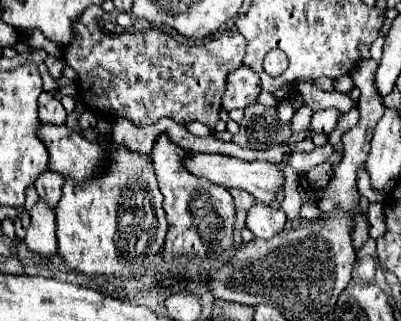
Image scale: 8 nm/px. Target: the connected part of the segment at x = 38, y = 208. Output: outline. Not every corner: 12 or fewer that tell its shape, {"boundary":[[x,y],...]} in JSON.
{"boundary":[[44,199],[30,209],[26,243],[56,253],[56,215]]}

